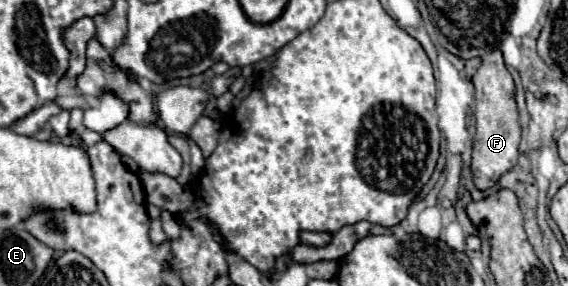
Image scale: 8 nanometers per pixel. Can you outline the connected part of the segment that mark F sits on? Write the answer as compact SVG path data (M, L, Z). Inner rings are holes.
M496 49L482 59L482 65L472 77L476 87L476 137L472 151L472 173L474 185L480 191L486 191L496 185L496 181L508 173L518 159L518 143L520 143L520 123L518 109L514 101L514 81L504 67L502 53Z

